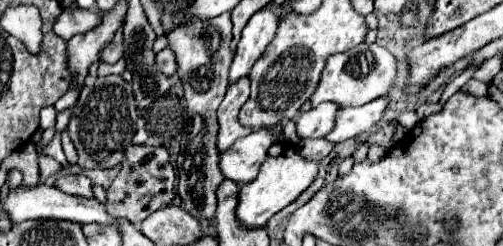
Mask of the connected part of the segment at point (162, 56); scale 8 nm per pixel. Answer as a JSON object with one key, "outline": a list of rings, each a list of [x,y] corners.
{"outline":[[[164,48],[162,52],[156,54],[156,70],[160,70],[164,76],[176,74],[176,60],[174,60],[170,48]]]}

